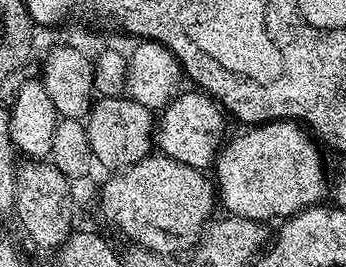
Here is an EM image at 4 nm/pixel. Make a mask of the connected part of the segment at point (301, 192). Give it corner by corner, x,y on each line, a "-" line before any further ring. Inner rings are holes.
270,120
268,124
249,126
241,131
245,132
239,133
234,140
232,137
217,153
215,161
215,196
228,215
262,222
281,222
305,208
320,205
324,196
326,199
327,180
325,184
325,164
321,161
320,152
322,149
308,128
295,120

